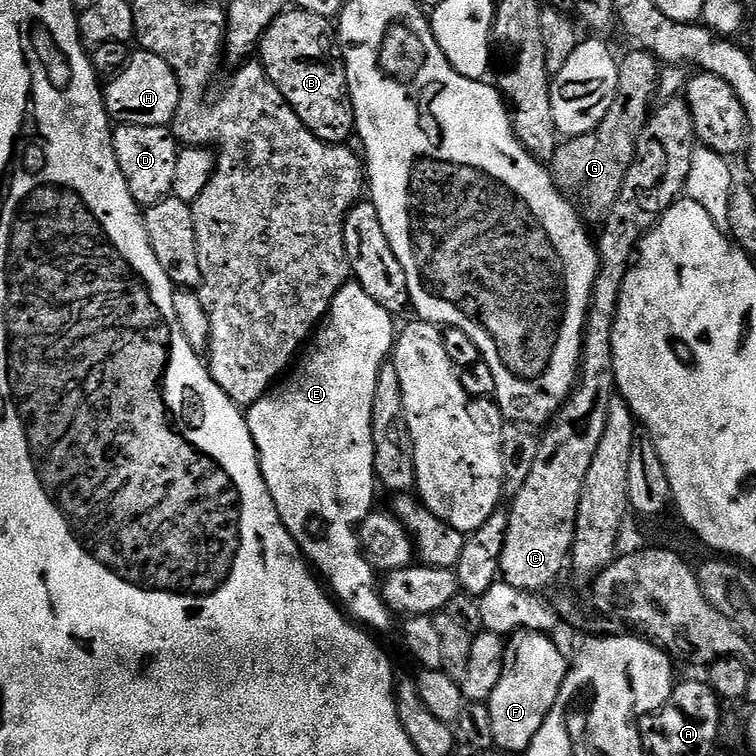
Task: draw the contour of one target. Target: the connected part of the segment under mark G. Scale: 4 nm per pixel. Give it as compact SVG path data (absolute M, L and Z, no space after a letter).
M631 51L619 61L618 90L614 102L610 102L610 110L606 110L606 118L602 118L594 130L581 136L567 137L557 144L550 162L551 174L560 191L579 205L589 221L603 222L610 214L610 206L614 206L618 190L622 190L626 170L630 170L634 162L636 135L646 126L656 100L662 67L660 61L649 52Z

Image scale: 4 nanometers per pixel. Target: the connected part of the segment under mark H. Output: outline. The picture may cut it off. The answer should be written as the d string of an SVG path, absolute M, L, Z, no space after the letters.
M136 50L129 55L127 66L107 81L103 94L104 109L117 125L162 128L171 125L178 110L180 87L174 70L170 70L170 66L166 66L166 62L158 58L158 54Z

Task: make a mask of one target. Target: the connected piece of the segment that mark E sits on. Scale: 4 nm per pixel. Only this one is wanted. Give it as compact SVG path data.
M343 284L338 294L334 294L334 302L328 308L327 316L320 321L310 343L303 349L291 371L269 388L262 398L258 398L258 402L246 408L248 429L254 438L256 453L260 456L260 473L264 475L268 493L274 498L274 506L286 530L304 553L304 559L323 577L326 584L328 579L327 587L342 605L343 611L353 621L369 629L388 628L394 621L393 613L389 612L384 599L380 597L378 573L360 549L358 531L360 523L374 510L375 504L372 503L378 493L374 470L372 407L374 386L378 386L378 370L382 370L384 363L393 355L394 341L398 335L397 325L392 325L392 320L393 313L378 306L378 302L374 302L374 298L370 298L360 284Z

